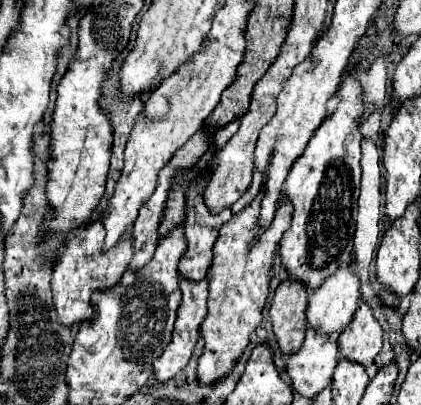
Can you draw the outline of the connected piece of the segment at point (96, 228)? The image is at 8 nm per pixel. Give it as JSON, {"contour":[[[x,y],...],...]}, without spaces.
{"contour":[[[102,218],[90,220],[90,224],[86,224],[84,230],[76,230],[76,234],[66,240],[66,246],[54,266],[50,284],[54,294],[54,306],[58,310],[58,320],[64,322],[64,326],[74,326],[76,322],[90,320],[94,316],[94,310],[90,306],[92,292],[114,286],[126,272],[128,262],[132,260],[132,254],[134,254],[132,236],[120,238],[120,242],[116,242],[116,246],[112,246],[110,250],[102,248],[104,236],[106,236],[106,230],[104,230]]]}

